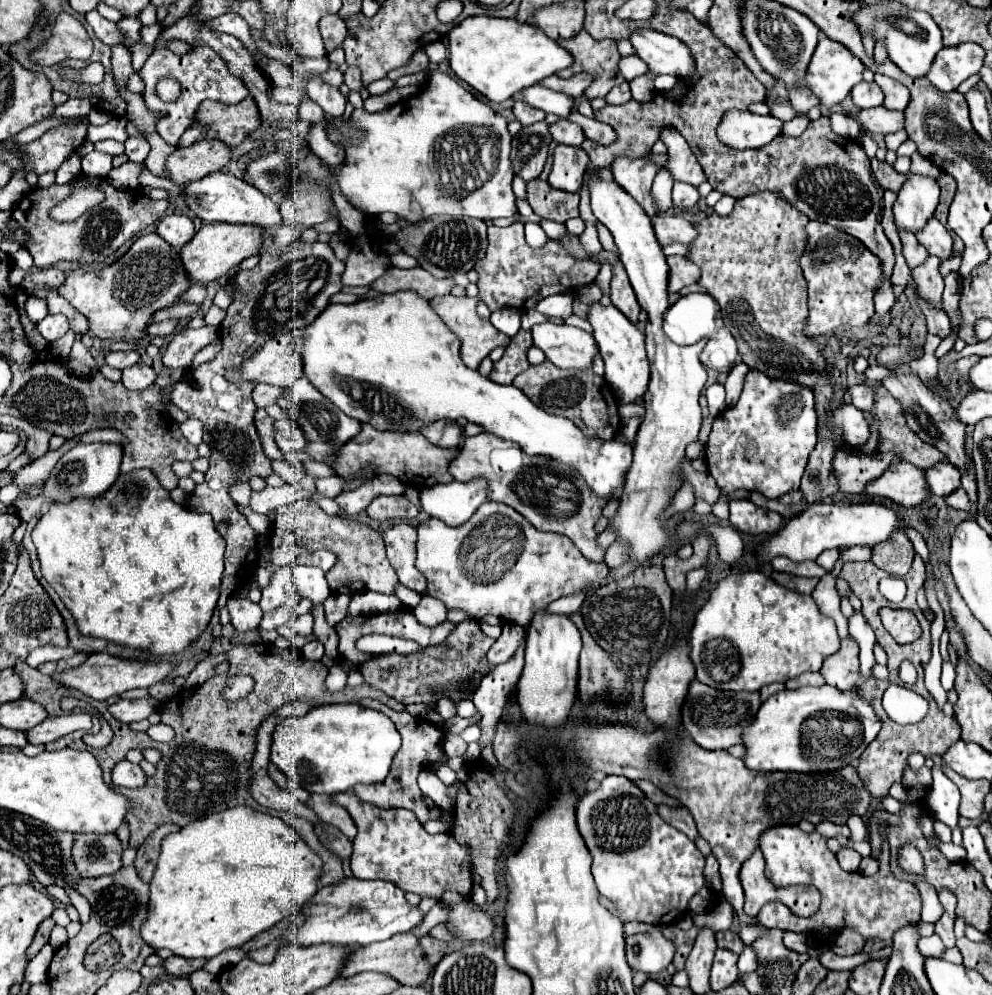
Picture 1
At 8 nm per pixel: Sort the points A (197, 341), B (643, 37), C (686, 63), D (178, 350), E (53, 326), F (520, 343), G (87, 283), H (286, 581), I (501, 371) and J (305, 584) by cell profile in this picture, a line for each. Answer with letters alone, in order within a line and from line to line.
A D
B C
E
F I
G
H
J

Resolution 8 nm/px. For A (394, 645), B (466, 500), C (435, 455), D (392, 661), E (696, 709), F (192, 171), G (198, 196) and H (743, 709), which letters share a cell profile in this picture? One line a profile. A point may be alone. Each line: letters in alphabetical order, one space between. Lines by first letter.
A
B
C
D
E H
F
G

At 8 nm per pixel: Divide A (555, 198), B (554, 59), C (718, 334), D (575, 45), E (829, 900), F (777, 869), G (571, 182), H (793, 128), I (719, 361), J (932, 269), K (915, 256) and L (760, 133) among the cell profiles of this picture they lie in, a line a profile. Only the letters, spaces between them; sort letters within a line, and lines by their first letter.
A
B
C I
D
E F
G
H
J
K
L

